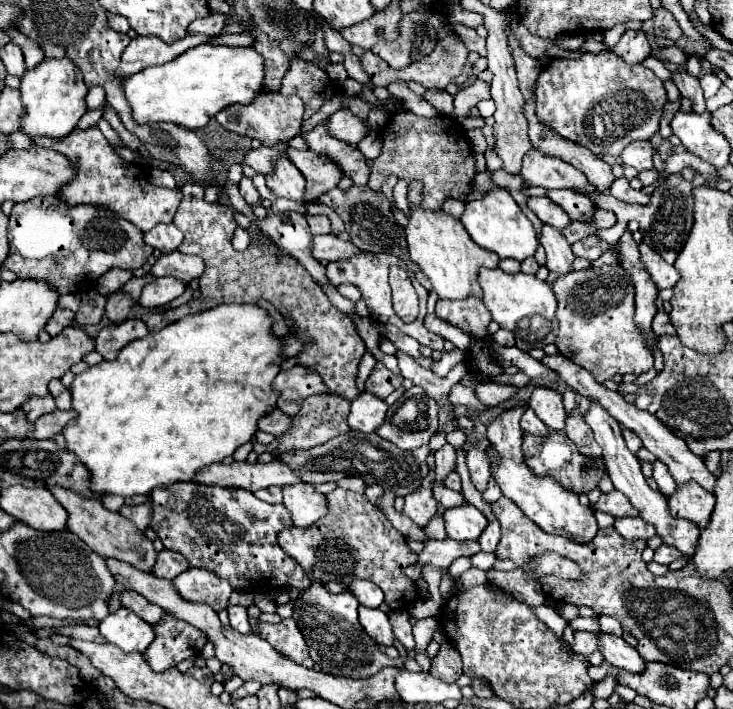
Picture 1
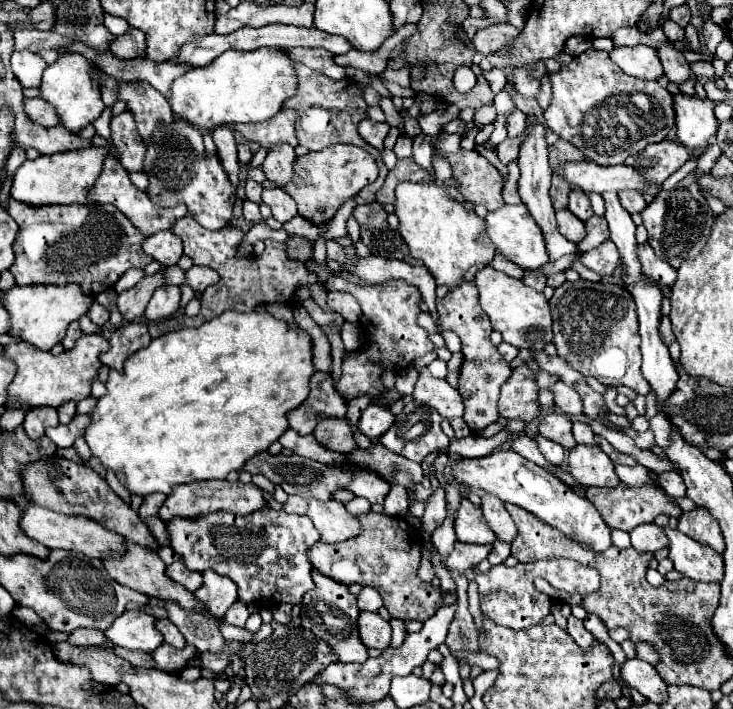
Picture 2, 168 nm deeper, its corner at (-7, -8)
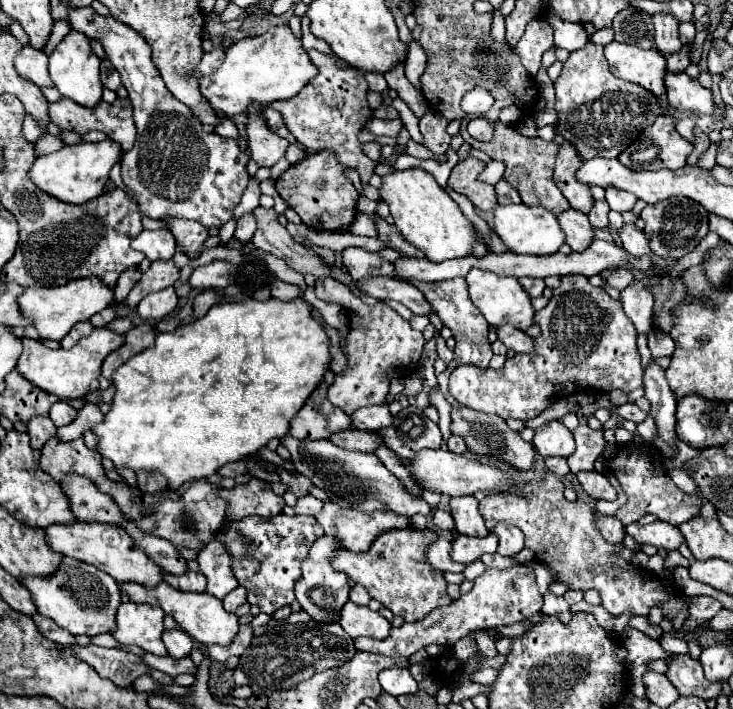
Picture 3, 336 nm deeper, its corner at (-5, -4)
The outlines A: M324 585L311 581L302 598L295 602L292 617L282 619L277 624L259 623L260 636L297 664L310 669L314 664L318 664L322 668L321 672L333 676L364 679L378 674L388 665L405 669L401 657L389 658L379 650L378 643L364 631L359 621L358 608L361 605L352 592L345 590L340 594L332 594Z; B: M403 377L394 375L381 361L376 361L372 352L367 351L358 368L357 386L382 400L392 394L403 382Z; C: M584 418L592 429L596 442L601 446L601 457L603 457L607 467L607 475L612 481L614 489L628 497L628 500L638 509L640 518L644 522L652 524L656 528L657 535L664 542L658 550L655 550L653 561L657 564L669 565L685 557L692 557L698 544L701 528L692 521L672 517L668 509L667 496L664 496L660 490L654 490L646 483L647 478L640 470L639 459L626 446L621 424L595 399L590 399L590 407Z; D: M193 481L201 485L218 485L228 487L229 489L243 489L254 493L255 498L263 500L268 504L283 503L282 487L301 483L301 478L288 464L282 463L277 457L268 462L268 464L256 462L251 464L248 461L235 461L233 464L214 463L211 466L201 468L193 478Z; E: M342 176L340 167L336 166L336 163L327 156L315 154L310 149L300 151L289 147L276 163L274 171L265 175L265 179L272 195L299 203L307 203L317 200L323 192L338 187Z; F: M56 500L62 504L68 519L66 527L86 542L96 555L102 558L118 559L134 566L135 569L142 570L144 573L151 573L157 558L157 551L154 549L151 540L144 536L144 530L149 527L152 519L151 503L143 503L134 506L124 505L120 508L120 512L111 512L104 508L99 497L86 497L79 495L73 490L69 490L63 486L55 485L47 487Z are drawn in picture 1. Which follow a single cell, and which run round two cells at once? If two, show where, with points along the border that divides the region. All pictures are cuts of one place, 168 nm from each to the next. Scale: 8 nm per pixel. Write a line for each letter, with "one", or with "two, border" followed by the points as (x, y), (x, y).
A: two, border (293, 617), (303, 636), (309, 657), (314, 663)
B: two, border (377, 361), (365, 379), (365, 390)
C: two, border (663, 544), (673, 545), (685, 556)
D: two, border (281, 487), (279, 485), (270, 485), (256, 489), (253, 492)
E: two, border (285, 152), (287, 159), (305, 180), (303, 193), (303, 200), (305, 202)
F: two, border (118, 513), (131, 521), (143, 531)

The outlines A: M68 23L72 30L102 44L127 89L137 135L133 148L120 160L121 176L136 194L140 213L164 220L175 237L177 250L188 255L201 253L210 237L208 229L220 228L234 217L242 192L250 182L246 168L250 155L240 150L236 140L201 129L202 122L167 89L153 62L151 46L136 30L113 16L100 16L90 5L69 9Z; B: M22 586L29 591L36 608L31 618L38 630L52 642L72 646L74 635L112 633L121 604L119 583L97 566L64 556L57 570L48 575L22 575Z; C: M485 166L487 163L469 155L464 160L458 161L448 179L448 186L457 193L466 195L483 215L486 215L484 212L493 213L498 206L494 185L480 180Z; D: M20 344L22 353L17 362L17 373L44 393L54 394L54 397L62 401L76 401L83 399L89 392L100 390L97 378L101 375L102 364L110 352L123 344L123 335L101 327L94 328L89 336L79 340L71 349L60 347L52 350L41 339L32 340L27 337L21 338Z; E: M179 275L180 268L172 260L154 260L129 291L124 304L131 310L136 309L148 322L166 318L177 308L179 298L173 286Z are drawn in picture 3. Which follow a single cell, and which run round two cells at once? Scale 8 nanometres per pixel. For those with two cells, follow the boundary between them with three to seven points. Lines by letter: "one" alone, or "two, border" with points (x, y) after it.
A: two, border (163, 219), (168, 216), (192, 219), (208, 228)
B: two, border (36, 613), (38, 612), (50, 617), (60, 627), (67, 629), (73, 635)
C: one
D: one
E: two, border (172, 286), (168, 285), (156, 291), (151, 291), (136, 305), (136, 308)

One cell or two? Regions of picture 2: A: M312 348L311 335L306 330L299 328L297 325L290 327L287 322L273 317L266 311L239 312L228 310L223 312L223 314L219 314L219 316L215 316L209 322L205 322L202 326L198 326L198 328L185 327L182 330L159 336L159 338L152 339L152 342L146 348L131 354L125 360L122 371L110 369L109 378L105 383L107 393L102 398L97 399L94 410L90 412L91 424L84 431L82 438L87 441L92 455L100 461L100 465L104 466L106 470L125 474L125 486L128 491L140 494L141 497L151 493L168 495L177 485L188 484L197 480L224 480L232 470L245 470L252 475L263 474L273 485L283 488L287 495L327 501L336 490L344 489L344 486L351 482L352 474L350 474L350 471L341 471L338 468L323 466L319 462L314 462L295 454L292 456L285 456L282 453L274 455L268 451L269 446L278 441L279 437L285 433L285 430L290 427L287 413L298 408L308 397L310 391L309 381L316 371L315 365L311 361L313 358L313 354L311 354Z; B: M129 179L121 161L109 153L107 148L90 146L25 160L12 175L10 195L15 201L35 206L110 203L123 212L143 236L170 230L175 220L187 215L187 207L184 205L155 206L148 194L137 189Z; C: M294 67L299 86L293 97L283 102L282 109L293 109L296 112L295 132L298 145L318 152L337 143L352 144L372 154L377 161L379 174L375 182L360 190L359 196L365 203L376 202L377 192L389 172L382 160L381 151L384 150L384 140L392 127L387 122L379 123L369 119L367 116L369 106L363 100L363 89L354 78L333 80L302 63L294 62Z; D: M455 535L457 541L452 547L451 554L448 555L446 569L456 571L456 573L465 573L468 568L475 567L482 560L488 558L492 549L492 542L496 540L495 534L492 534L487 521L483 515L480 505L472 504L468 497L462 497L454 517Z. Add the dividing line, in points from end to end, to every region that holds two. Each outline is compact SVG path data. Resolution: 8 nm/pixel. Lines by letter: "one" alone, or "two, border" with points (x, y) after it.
A: two, border (267, 451), (261, 451), (253, 455), (242, 466), (242, 469)
B: two, border (110, 153), (103, 160), (100, 174), (87, 193), (86, 199), (88, 202)
C: two, border (367, 117), (357, 126), (358, 133), (373, 148), (380, 151)
D: two, border (457, 541), (474, 543), (491, 544)

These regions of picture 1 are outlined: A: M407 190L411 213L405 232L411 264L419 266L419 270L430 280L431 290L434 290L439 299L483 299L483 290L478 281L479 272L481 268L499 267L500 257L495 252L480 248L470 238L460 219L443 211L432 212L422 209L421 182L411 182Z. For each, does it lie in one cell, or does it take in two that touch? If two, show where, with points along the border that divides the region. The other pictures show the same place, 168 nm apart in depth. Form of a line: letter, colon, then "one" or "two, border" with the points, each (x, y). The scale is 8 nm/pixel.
A: one

